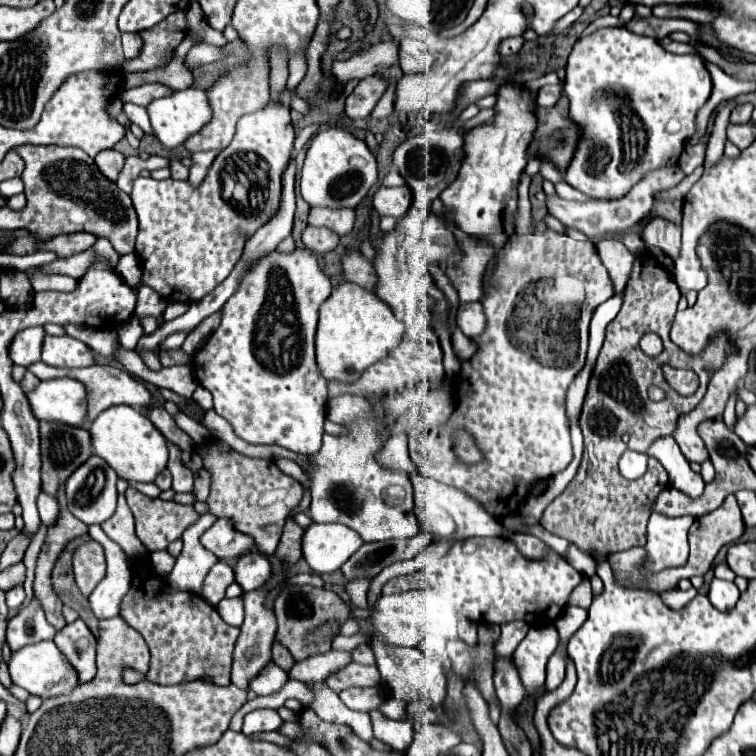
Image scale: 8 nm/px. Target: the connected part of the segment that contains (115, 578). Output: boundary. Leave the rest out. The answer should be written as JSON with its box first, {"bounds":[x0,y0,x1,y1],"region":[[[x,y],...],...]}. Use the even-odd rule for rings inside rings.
{"bounds":[90,525,130,619],"region":[[[100,525],[90,527],[90,537],[96,539],[104,551],[106,551],[106,563],[108,563],[108,573],[106,577],[98,583],[98,587],[90,595],[90,607],[92,613],[98,619],[108,619],[116,617],[120,613],[120,601],[130,589],[130,559],[122,551],[118,543],[114,543]]]}

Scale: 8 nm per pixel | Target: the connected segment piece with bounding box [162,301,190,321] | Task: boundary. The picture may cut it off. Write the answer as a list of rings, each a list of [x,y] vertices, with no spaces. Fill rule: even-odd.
[[[176,301],[176,303],[168,303],[168,307],[166,307],[166,311],[164,311],[164,321],[172,321],[174,317],[180,317],[182,313],[186,313],[186,309],[188,309],[190,305],[188,303],[180,303],[180,301]]]

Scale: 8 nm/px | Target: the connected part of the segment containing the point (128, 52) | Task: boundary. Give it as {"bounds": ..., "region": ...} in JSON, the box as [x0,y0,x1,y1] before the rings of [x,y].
{"bounds":[121,33,143,59],"region":[[[123,33],[121,40],[125,59],[133,59],[139,56],[143,46],[139,33]]]}

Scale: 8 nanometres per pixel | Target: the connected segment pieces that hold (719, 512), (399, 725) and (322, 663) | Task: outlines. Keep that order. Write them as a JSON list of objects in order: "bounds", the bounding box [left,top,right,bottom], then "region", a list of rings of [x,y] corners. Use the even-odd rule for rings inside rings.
[{"bounds":[650,495,744,589],"region":[[[728,495],[726,501],[712,513],[706,513],[702,517],[698,517],[694,521],[694,525],[690,527],[690,557],[688,557],[688,563],[684,567],[674,567],[674,569],[662,569],[660,573],[656,573],[654,577],[650,575],[650,587],[654,589],[674,589],[678,585],[680,579],[690,579],[694,575],[704,575],[710,567],[712,567],[712,561],[716,557],[716,553],[726,545],[726,543],[734,543],[742,537],[744,533],[744,521],[742,521],[742,515],[740,515],[740,507],[736,503],[736,497],[734,495]]]},{"bounds":[370,711,412,751],"region":[[[380,711],[370,712],[375,738],[390,745],[394,751],[404,751],[412,743],[412,723],[410,721],[392,721]]]},{"bounds":[290,649,352,683],"region":[[[330,649],[326,653],[312,655],[304,661],[294,663],[290,677],[298,679],[298,681],[308,681],[308,683],[310,681],[324,681],[326,677],[334,675],[336,671],[340,671],[348,663],[352,663],[352,651]]]}]

